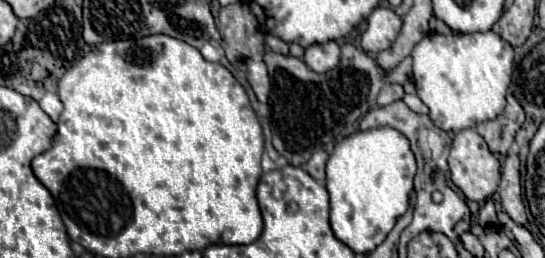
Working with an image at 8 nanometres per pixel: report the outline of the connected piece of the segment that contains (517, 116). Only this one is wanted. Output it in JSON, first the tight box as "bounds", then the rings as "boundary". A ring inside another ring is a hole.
{"bounds":[476,95,524,155],"boundary":[[[508,95],[506,99],[508,99],[508,103],[506,103],[506,109],[502,115],[498,115],[492,121],[478,123],[478,127],[476,127],[476,131],[482,135],[482,139],[488,143],[488,147],[494,155],[508,153],[508,147],[514,143],[514,133],[524,123],[524,111],[518,105],[518,101],[512,95]]]}

